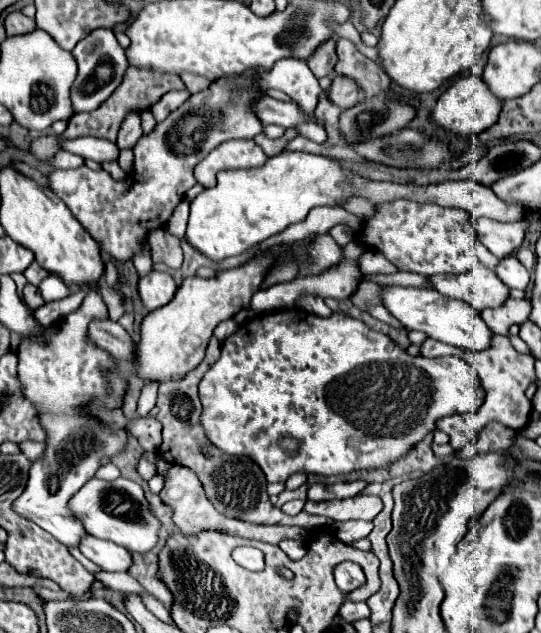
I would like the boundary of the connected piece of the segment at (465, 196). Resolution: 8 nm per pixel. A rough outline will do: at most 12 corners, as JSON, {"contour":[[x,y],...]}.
{"contour":[[284,150],[220,172],[192,200],[184,242],[220,262],[348,196],[408,196],[518,220],[474,180],[374,182]]}

